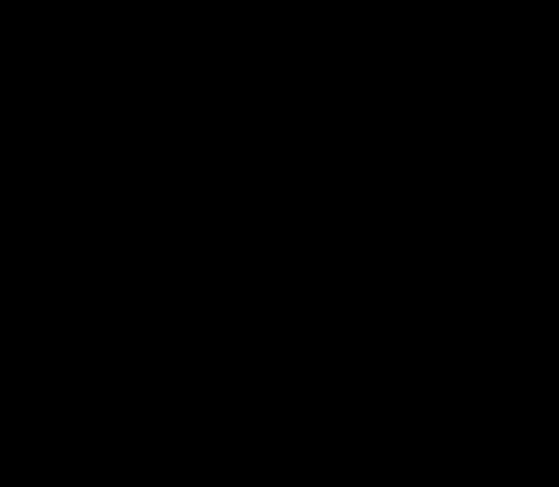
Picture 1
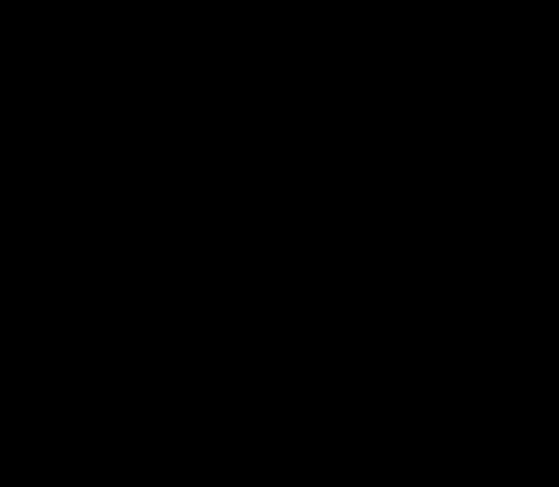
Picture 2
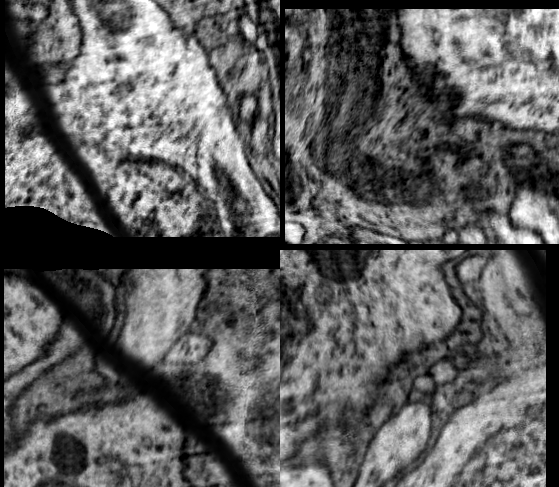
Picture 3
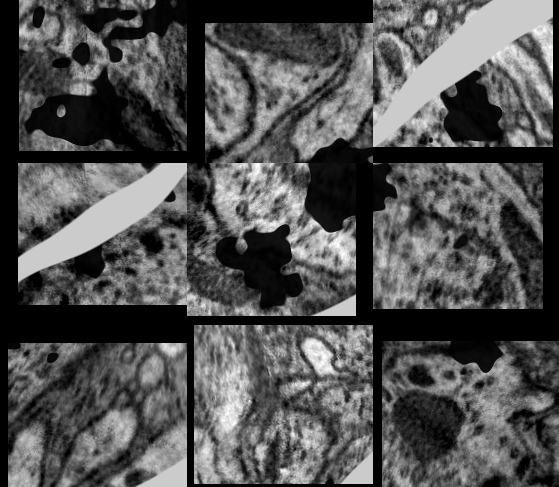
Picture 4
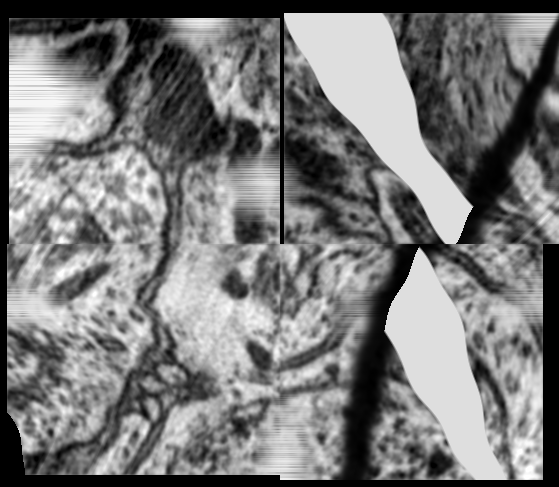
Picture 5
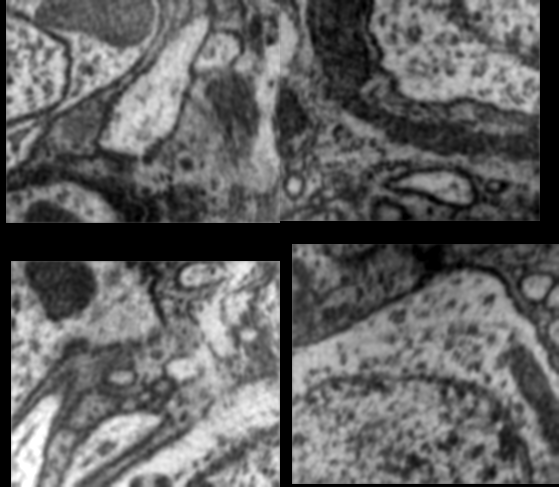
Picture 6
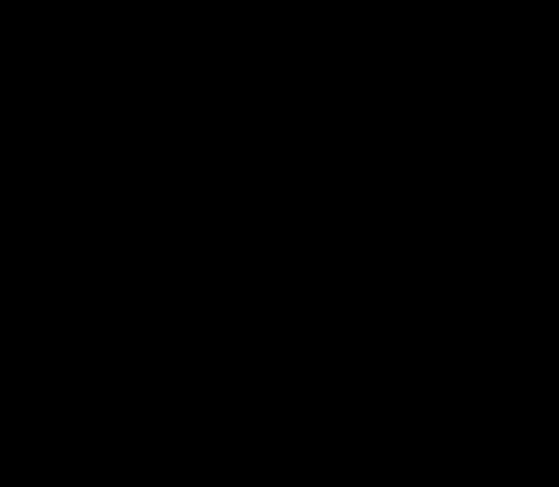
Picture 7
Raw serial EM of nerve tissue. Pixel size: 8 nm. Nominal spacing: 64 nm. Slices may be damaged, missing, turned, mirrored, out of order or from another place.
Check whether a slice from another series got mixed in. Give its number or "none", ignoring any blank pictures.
none

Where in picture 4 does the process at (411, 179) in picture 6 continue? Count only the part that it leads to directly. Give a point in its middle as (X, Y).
(430, 17)

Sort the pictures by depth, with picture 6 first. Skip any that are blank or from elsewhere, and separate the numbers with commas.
6, 4, 3, 5

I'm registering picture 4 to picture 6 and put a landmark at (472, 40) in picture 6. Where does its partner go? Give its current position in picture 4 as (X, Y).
(290, 199)

